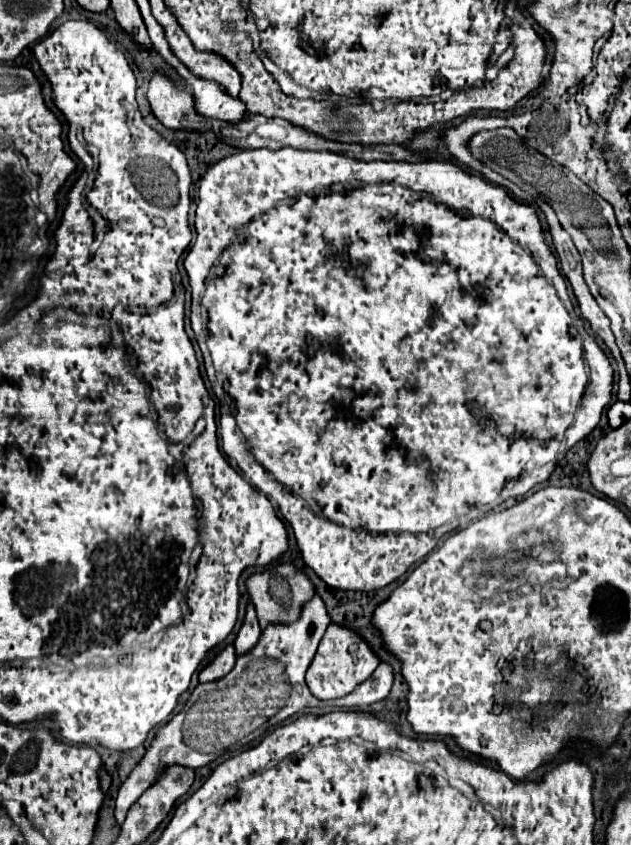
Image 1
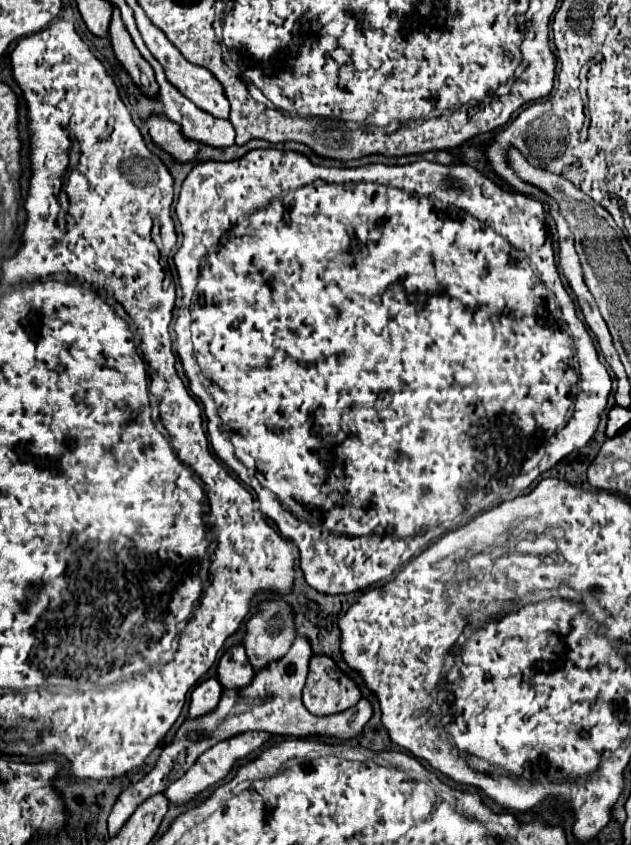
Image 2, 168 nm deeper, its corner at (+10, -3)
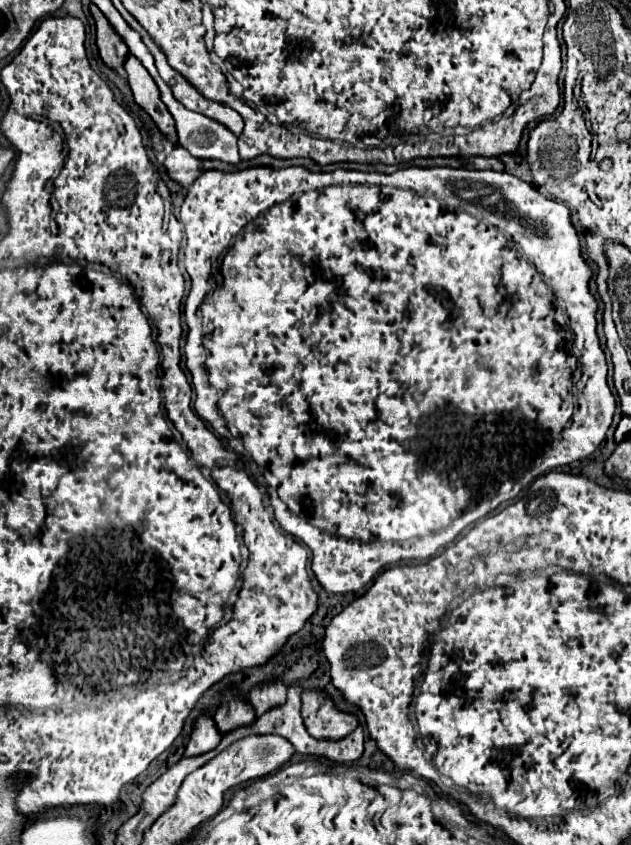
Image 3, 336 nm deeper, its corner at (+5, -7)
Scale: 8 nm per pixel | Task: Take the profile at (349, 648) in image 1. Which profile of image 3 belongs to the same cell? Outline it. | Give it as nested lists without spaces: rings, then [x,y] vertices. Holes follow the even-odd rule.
[[[320,688],[302,692],[302,718],[314,738],[326,740],[338,740],[358,726],[356,714],[338,710],[336,702]]]

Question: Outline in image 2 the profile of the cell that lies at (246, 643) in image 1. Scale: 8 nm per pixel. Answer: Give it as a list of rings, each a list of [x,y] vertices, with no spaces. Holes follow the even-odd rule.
[[[235,646],[227,650],[219,660],[219,684],[223,690],[239,690],[251,684],[255,672],[247,662],[247,654],[243,646]]]

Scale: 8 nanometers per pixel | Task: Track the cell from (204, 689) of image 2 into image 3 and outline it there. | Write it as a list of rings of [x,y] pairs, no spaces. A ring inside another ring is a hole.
[[[202,712],[192,726],[192,734],[190,734],[190,742],[186,746],[184,756],[198,756],[204,754],[208,750],[212,750],[218,742],[220,742],[222,734],[212,718],[210,712]]]

